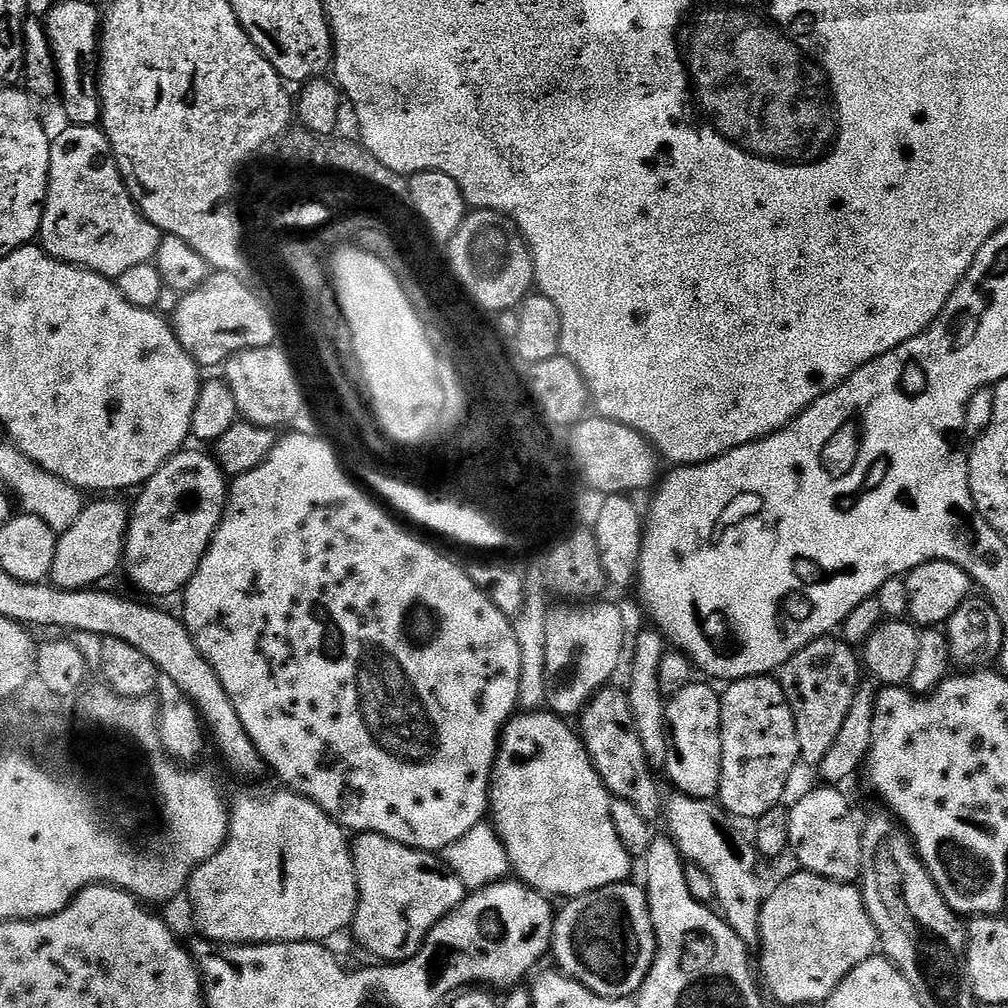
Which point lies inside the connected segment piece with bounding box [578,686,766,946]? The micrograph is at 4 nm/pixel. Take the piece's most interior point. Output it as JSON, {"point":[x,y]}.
{"point":[702,831]}

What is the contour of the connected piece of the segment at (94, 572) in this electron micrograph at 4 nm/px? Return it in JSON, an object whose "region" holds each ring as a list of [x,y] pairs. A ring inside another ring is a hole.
{"region":[[[96,498],[93,504],[85,503],[77,521],[59,533],[56,553],[50,573],[51,583],[57,588],[73,592],[79,588],[99,585],[99,580],[112,576],[121,567],[124,558],[124,540],[128,537],[130,508],[120,498]]]}

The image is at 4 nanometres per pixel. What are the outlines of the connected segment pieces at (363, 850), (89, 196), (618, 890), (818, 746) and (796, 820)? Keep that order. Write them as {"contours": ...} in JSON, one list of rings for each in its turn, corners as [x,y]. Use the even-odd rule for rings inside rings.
{"contours":[[[[361,832],[351,841],[352,846],[352,861],[356,867],[356,881],[358,882],[358,890],[360,891],[360,901],[356,907],[356,916],[352,919],[350,932],[356,935],[356,940],[369,952],[372,956],[377,956],[377,961],[380,962],[399,962],[409,960],[415,952],[424,944],[424,939],[428,937],[428,931],[440,921],[443,916],[453,912],[461,902],[464,901],[466,889],[462,878],[458,878],[458,874],[454,874],[452,869],[444,863],[443,859],[437,853],[423,852],[417,848],[406,846],[402,842],[394,842],[390,838],[386,838],[377,832]]],[[[64,126],[60,133],[55,133],[52,140],[52,149],[50,150],[50,174],[48,175],[48,197],[44,203],[44,217],[40,227],[39,243],[42,245],[48,255],[53,256],[55,260],[61,260],[63,264],[74,264],[77,268],[86,268],[89,272],[96,272],[99,276],[115,278],[126,274],[133,266],[142,266],[143,264],[155,261],[156,251],[160,245],[162,234],[147,218],[141,214],[140,209],[136,207],[135,199],[129,189],[127,179],[120,171],[120,165],[113,152],[108,135],[99,127],[82,128],[79,126]]],[[[633,882],[611,884],[585,896],[567,901],[564,909],[555,913],[556,925],[552,931],[551,959],[556,959],[555,967],[572,980],[589,988],[594,994],[622,1000],[632,998],[639,993],[646,982],[648,971],[656,957],[656,931],[652,915],[648,909],[648,893]]],[[[829,634],[798,650],[790,662],[780,667],[778,679],[794,714],[801,761],[805,765],[818,766],[822,758],[830,754],[830,746],[838,742],[838,734],[842,734],[842,726],[846,723],[846,714],[850,714],[854,694],[862,683],[861,657],[853,645]]],[[[819,786],[808,792],[796,805],[791,805],[788,847],[801,869],[813,872],[827,880],[840,880],[850,884],[860,879],[862,870],[861,825],[856,825],[856,816],[846,797],[836,786]]]]}

